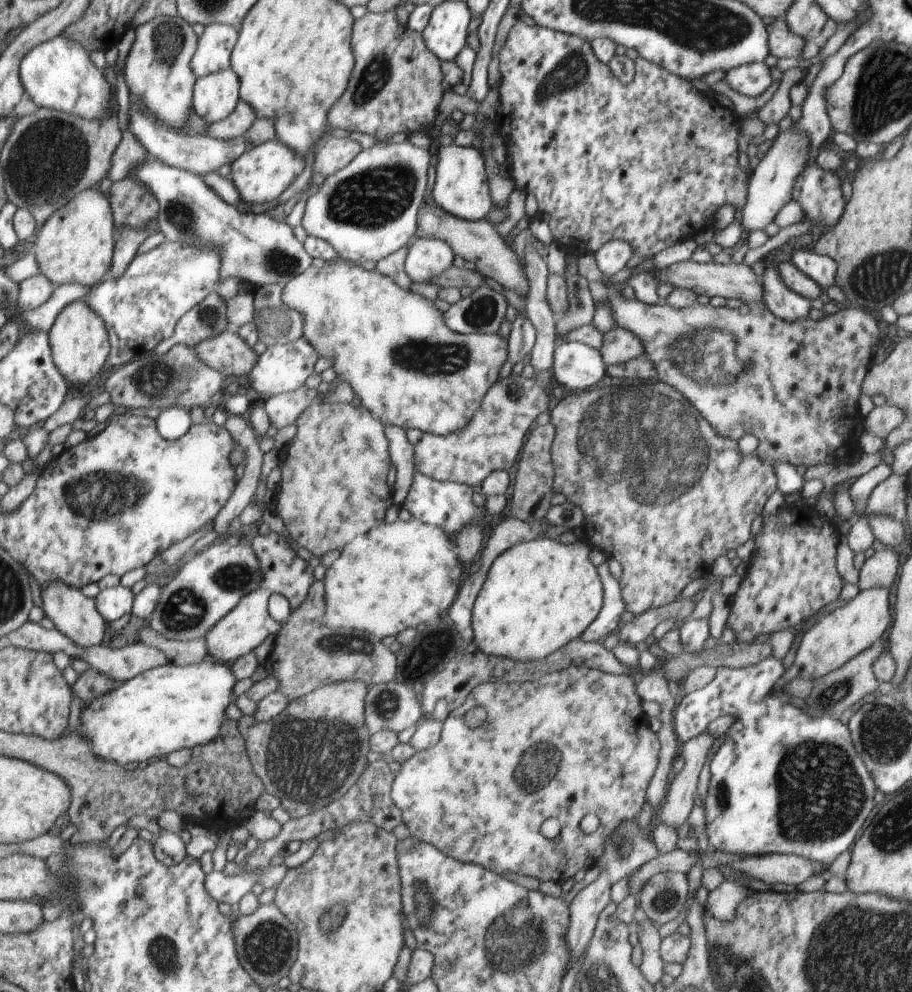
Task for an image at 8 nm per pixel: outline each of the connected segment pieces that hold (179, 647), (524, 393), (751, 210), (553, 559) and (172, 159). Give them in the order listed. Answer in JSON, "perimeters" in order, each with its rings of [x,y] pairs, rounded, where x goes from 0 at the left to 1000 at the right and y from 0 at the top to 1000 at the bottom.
{"perimeters":[[[[162,630],[156,640],[156,647],[175,655],[183,662],[183,666],[191,670],[213,670],[229,663],[224,642],[213,646],[183,645]]],[[[559,378],[555,383],[547,382],[536,395],[533,395],[529,406],[510,430],[486,440],[464,435],[458,448],[453,450],[456,476],[478,485],[497,485],[515,491],[529,489],[539,476],[557,476],[568,465],[568,458],[586,424],[594,424],[600,418],[603,402],[602,390],[584,381]]],[[[864,132],[856,134],[849,143],[846,150],[836,159],[831,168],[825,172],[819,183],[818,205],[815,209],[813,228],[815,233],[825,235],[837,232],[849,224],[851,216],[868,203],[867,195],[873,179],[880,173],[884,165],[890,160],[887,157],[887,142],[879,133]]],[[[592,541],[567,547],[548,558],[537,571],[518,615],[519,646],[524,655],[564,666],[588,666],[634,644],[656,622],[661,611],[661,590],[655,572],[647,566],[647,556],[641,544],[615,548]]],[[[145,101],[139,112],[139,121],[141,122],[141,133],[160,154],[180,162],[181,165],[209,172],[221,178],[231,172],[239,172],[246,165],[257,164],[266,154],[276,149],[269,137],[245,141],[227,137],[224,134],[217,136],[194,134],[170,122],[162,114],[157,114],[157,111]]]]}

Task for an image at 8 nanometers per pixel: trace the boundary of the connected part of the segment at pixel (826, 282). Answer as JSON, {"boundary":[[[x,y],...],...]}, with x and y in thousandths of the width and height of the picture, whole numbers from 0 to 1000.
{"boundary":[[[889,250],[873,252],[868,263],[883,278],[893,282],[899,290],[908,290],[916,286],[918,267],[912,260],[891,255]]]}

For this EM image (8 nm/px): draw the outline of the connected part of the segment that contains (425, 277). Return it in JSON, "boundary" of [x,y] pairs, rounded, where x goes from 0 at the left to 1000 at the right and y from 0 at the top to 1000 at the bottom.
{"boundary":[[[466,235],[454,239],[444,263],[444,274],[455,285],[474,285],[497,268],[500,256],[484,241]]]}

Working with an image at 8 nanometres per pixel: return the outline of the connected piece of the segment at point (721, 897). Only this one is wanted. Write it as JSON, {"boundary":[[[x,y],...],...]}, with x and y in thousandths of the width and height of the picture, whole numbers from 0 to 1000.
{"boundary":[[[805,886],[791,887],[789,892],[777,899],[772,911],[772,919],[787,928],[803,928],[809,913],[818,908],[823,896]]]}

